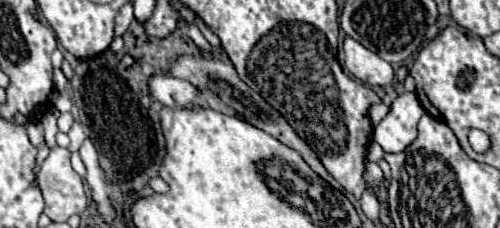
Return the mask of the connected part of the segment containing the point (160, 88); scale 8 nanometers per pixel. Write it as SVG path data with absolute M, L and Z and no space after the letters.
M153 74L149 78L149 92L151 96L161 102L163 106L193 106L199 102L197 98L197 88L189 86L189 82L181 82L181 78L173 76L163 76L163 74Z

